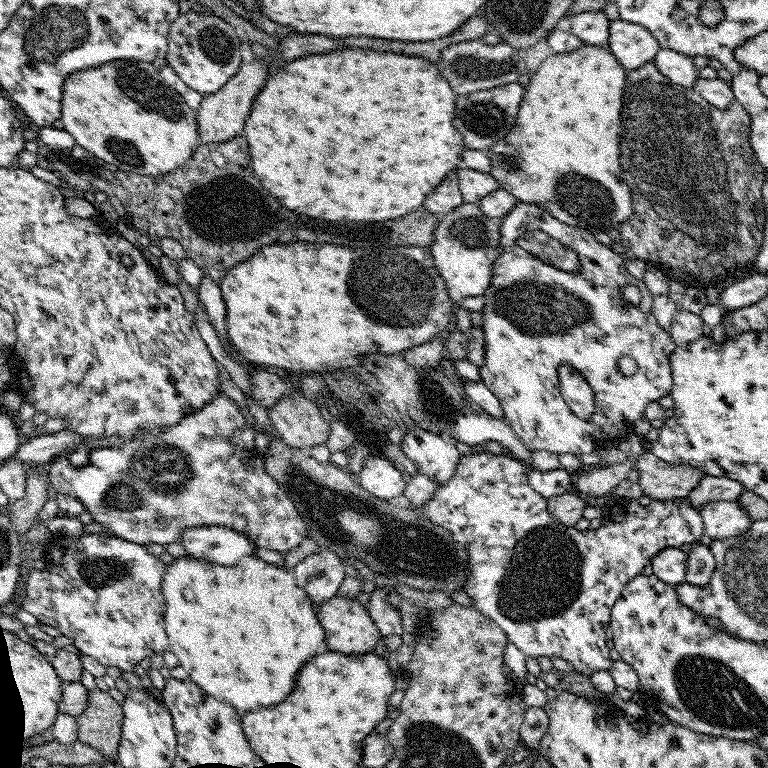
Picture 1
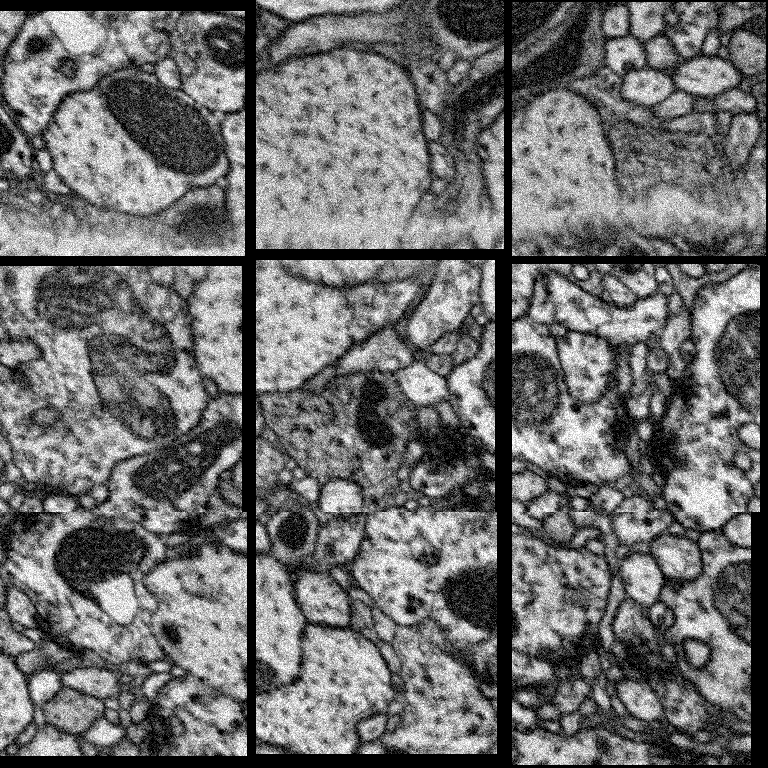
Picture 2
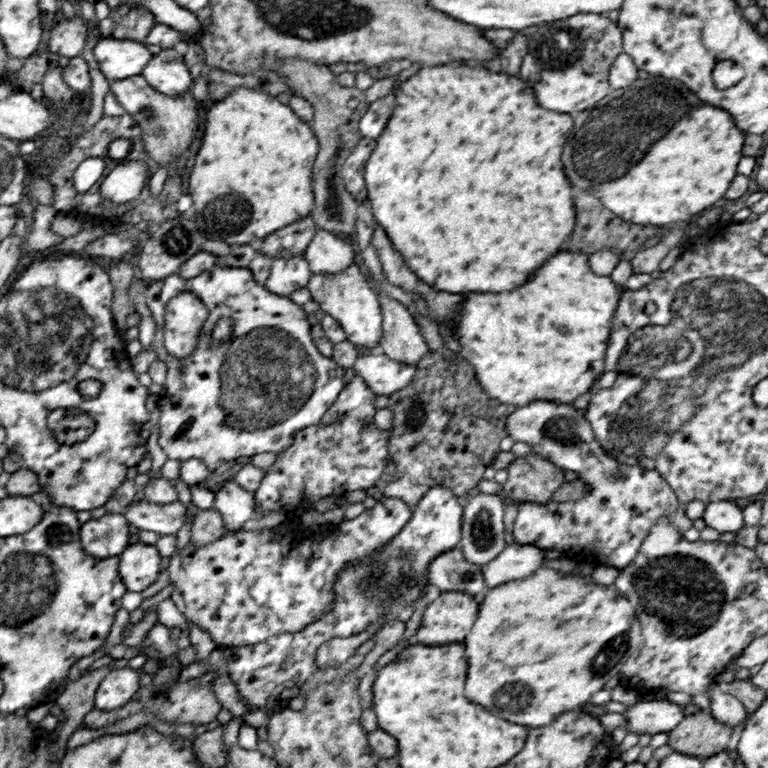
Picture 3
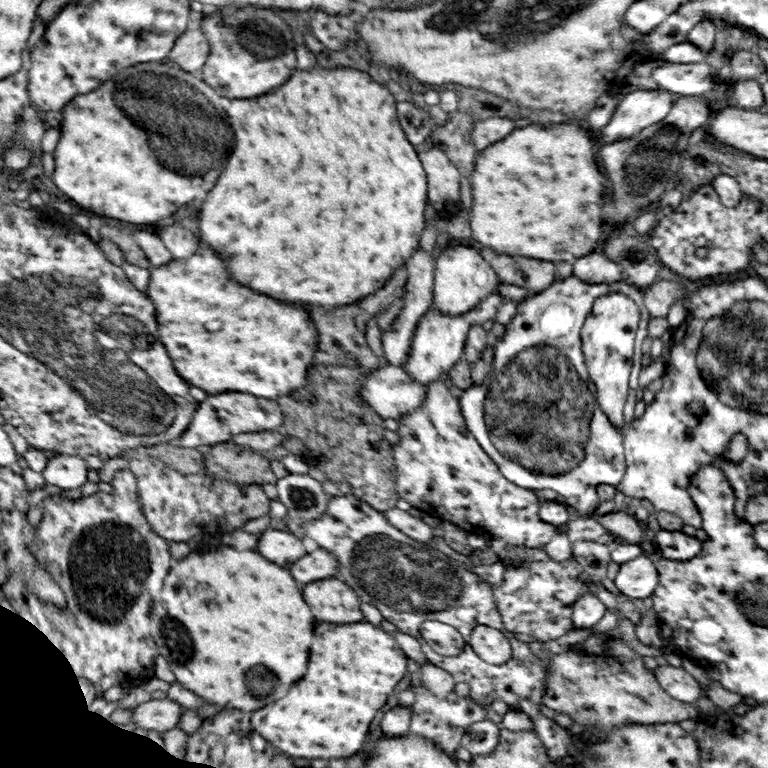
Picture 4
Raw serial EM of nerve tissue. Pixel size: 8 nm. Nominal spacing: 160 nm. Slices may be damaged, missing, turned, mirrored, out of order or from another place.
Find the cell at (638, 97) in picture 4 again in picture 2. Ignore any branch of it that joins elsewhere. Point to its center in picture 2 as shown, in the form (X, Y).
(646, 87)

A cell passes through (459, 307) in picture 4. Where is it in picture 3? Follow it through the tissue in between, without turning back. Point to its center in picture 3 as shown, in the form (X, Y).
(326, 253)

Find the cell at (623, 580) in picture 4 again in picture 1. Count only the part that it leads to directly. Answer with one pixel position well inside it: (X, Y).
(670, 566)

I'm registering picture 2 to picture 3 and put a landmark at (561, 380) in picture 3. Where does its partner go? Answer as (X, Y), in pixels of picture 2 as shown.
(227, 379)

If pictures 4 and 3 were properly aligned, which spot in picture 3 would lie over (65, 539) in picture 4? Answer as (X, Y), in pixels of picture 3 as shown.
(726, 575)

